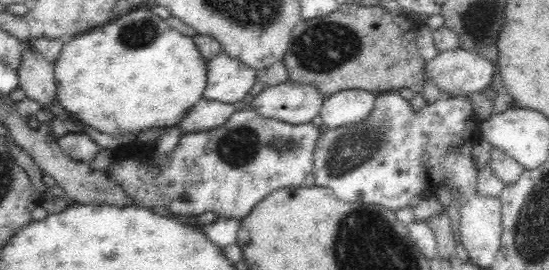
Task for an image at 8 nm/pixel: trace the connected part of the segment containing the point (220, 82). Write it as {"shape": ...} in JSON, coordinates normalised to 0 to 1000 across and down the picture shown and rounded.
{"shape":[[[403,189],[393,211],[377,222],[375,322],[368,363],[404,381],[434,381],[468,304],[466,285],[468,256],[459,256]]]}

